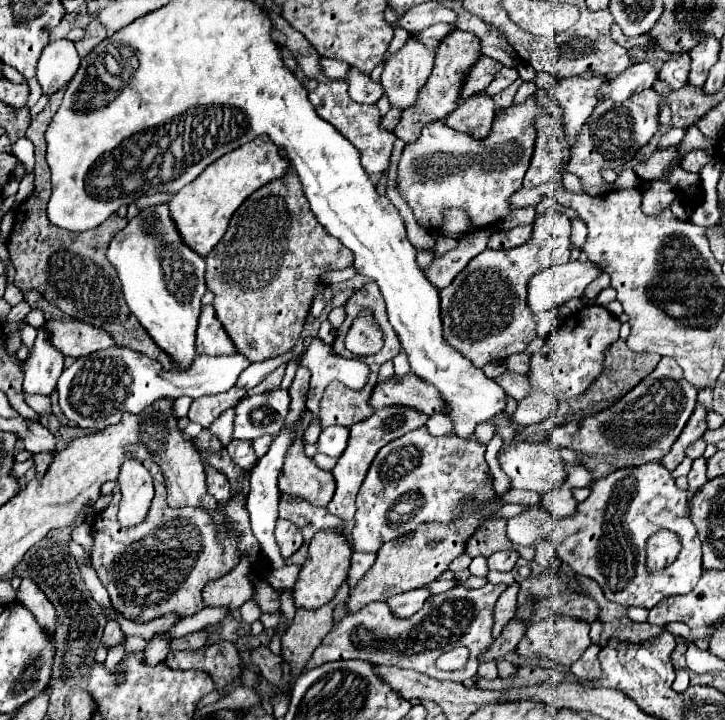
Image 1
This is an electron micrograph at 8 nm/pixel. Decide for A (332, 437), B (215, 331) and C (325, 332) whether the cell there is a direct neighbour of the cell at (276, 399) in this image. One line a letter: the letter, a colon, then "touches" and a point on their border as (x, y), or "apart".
A: apart
B: apart
C: apart

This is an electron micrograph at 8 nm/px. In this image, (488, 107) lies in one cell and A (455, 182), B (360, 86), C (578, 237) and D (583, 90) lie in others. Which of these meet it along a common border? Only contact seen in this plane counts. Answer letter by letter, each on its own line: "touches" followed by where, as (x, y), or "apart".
A: touches (472, 134)
B: apart
C: apart
D: apart

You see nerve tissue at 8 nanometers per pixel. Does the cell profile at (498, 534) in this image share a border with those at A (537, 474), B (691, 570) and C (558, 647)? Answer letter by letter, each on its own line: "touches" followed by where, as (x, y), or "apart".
A: apart
B: touches (506, 532)
C: apart

